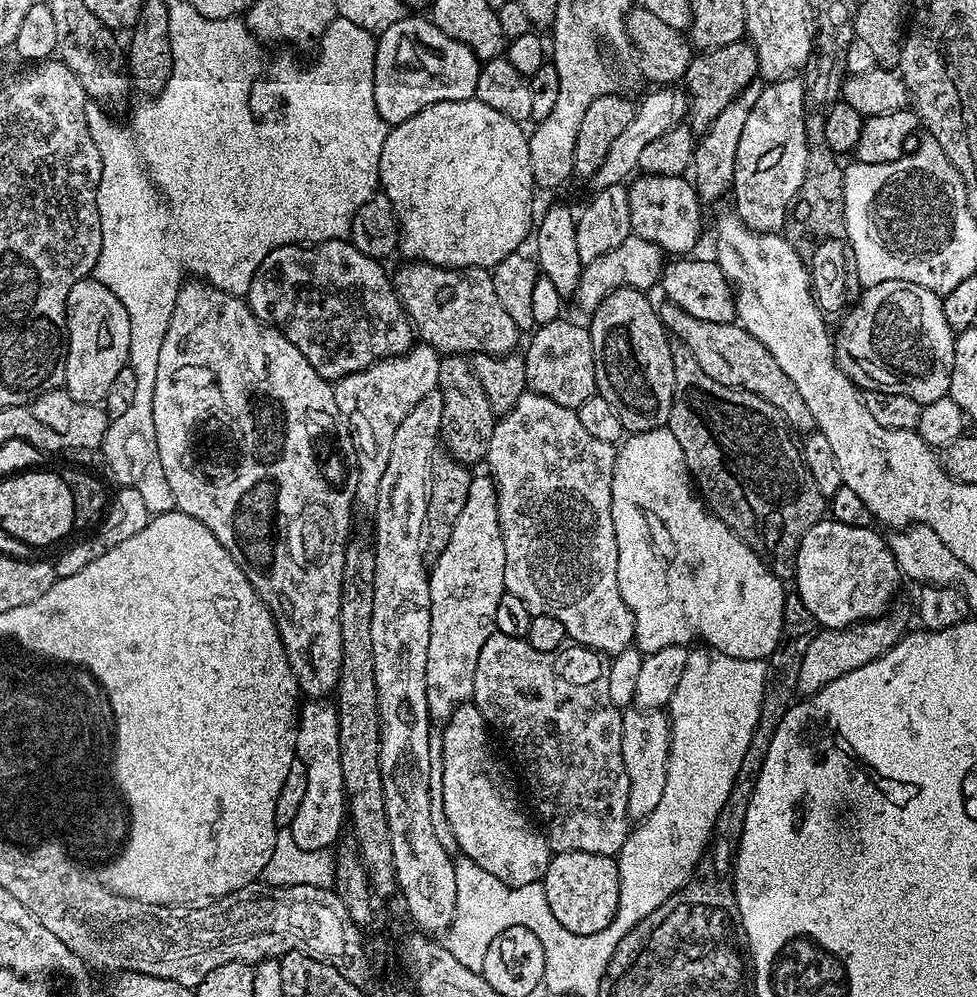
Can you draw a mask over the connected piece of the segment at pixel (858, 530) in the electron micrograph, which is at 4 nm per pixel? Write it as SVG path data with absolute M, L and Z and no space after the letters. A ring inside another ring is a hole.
M821 518L806 530L796 555L794 592L821 629L848 628L889 611L902 577L887 539L876 531L875 527L846 526L831 518Z

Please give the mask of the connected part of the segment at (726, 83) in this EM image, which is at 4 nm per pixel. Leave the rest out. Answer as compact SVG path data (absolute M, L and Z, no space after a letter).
M739 40L730 42L730 46L718 46L701 51L693 55L688 72L684 76L683 83L688 84L686 94L690 99L687 110L687 123L693 133L704 132L726 106L739 92L746 90L750 82L758 76L758 54L752 49L752 45Z

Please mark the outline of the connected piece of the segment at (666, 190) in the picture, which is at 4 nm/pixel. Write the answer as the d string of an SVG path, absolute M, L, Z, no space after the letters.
M640 174L627 185L627 190L630 198L632 235L641 236L646 242L654 242L665 254L671 254L676 258L691 253L688 251L700 240L700 211L702 211L701 202L696 196L691 179L684 176Z

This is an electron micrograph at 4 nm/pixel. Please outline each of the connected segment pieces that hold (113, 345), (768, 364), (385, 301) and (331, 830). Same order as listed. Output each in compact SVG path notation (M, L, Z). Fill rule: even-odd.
M89 278L78 282L74 290L70 290L68 299L68 334L66 337L66 370L64 371L63 387L70 394L70 398L78 398L78 402L100 404L106 398L106 390L114 383L118 370L122 370L128 363L130 350L130 314L126 314L126 306L102 286L102 282Z
M667 302L661 303L658 311L665 328L692 351L698 366L702 366L702 370L706 370L714 382L722 382L722 386L731 388L745 388L748 392L758 394L770 402L770 406L777 408L797 433L807 434L816 428L810 406L802 402L802 394L794 390L794 382L782 374L782 366L774 362L774 354L770 354L770 350L766 350L766 346L762 346L762 342L758 342L758 338L751 336L739 323L702 322L698 318L690 318L686 310Z
M347 239L327 240L311 246L291 244L270 250L270 254L262 258L262 266L258 266L254 282L250 282L246 303L263 324L272 325L302 350L302 358L318 370L323 380L335 382L369 368L378 360L401 356L413 347L412 321L392 287L389 273L384 273L384 267L381 261L362 254Z
M308 698L301 703L296 722L296 758L303 760L306 766L306 794L302 797L302 806L298 814L294 814L294 822L290 825L292 837L294 842L298 842L298 846L302 846L302 850L331 849L341 839L346 828L346 797L340 757L340 723L336 709L331 703L320 698Z

